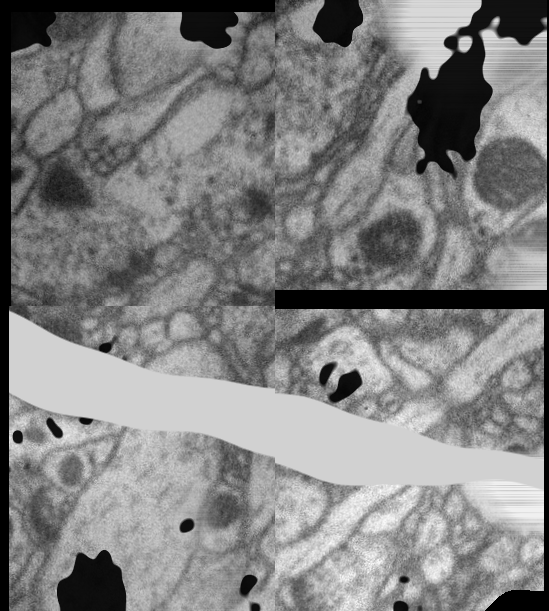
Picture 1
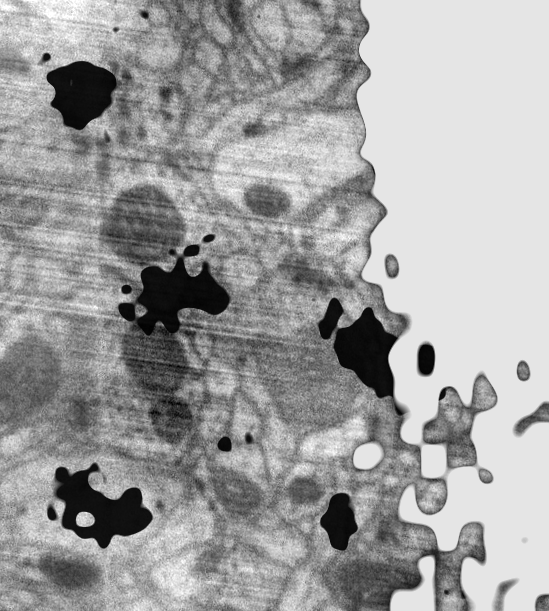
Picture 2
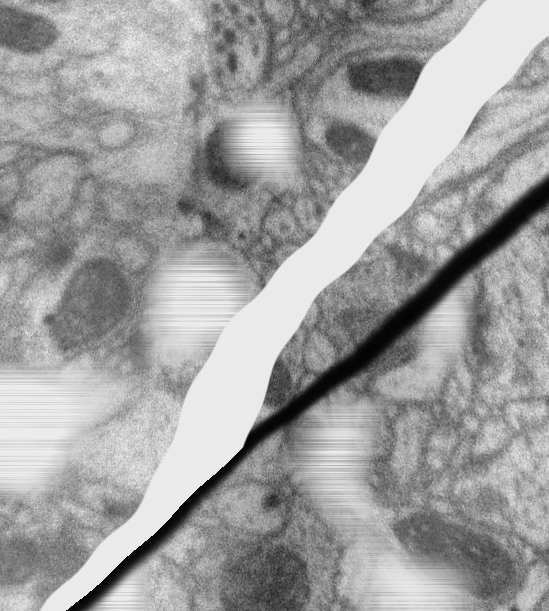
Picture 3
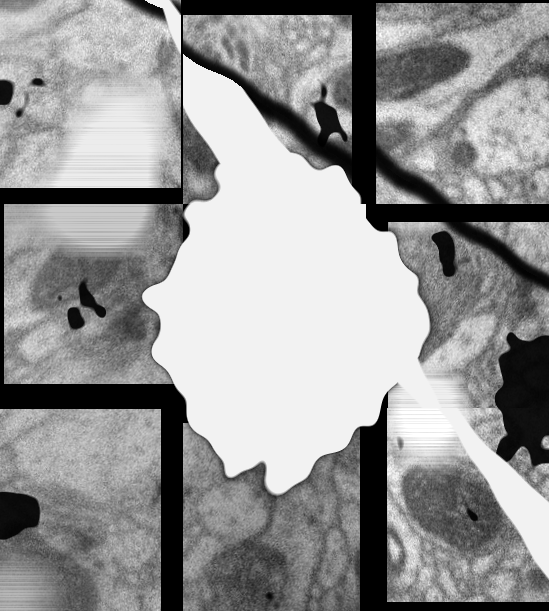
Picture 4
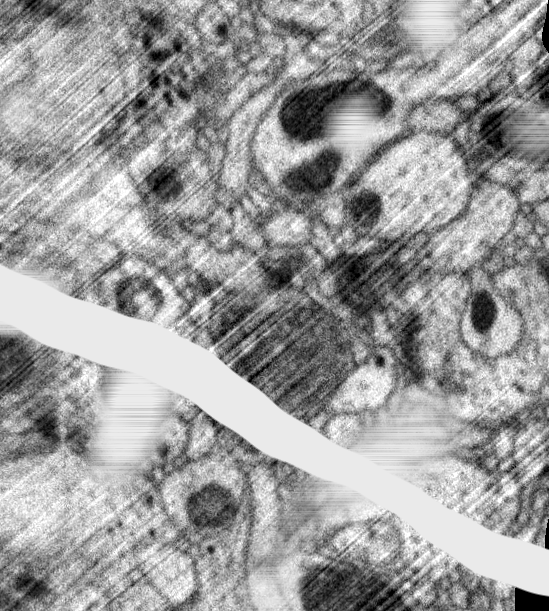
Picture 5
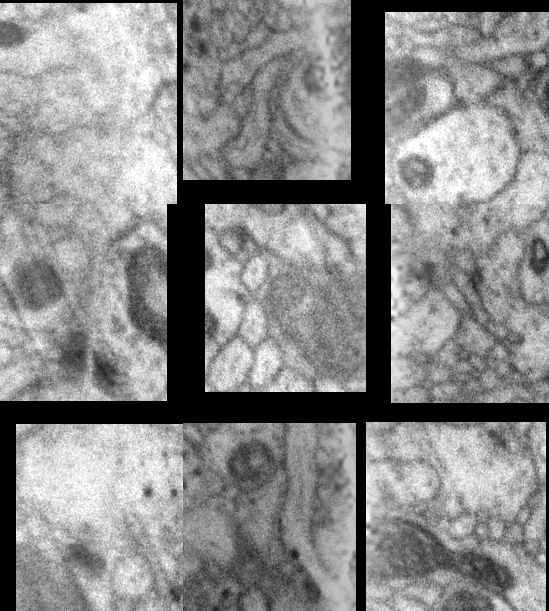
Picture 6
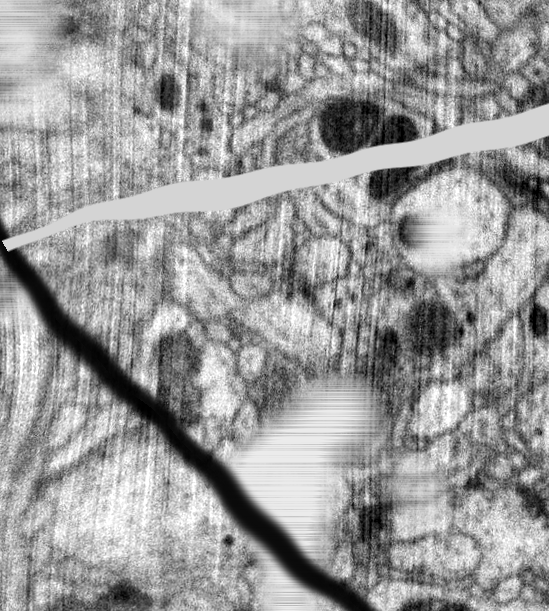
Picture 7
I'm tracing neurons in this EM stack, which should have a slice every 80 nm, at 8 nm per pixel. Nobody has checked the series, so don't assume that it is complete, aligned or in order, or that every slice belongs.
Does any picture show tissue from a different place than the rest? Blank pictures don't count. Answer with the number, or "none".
1

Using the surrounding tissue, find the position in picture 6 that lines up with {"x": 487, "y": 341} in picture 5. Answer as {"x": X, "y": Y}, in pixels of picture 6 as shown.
{"x": 542, "y": 288}

